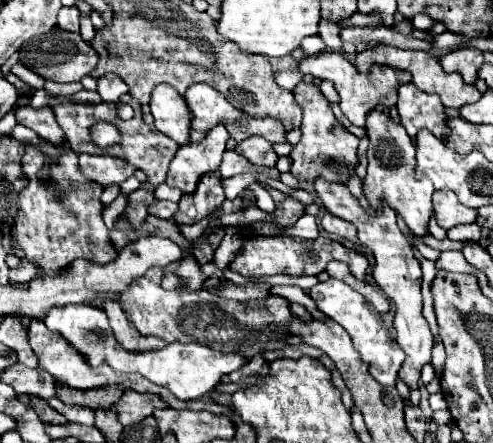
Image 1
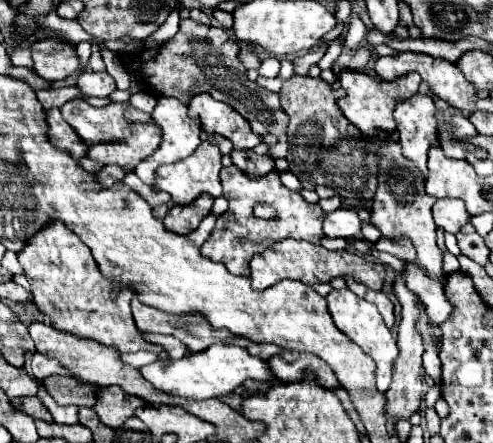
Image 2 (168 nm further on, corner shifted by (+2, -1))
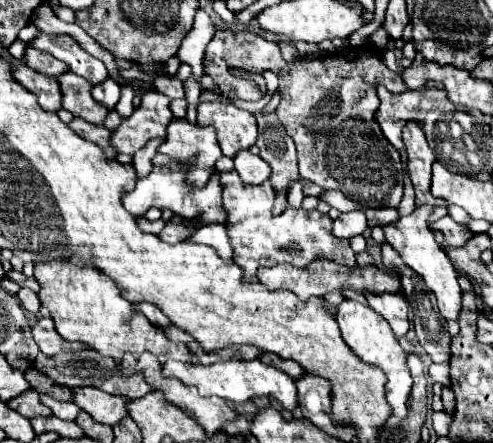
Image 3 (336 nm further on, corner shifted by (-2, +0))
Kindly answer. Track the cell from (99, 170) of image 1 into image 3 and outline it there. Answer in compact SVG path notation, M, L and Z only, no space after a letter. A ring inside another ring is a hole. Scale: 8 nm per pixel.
M148 92L142 96L142 106L114 130L110 144L122 154L134 154L148 140L166 136L166 124L170 120L170 98L162 92Z

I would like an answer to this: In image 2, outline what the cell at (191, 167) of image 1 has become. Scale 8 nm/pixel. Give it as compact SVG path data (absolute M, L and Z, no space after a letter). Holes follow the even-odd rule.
M202 141L198 145L198 149L182 159L182 161L176 161L176 163L168 163L168 165L160 165L156 169L156 181L154 181L154 187L160 189L160 191L166 191L170 193L172 201L178 203L178 205L188 205L192 203L200 193L210 193L212 197L220 197L222 195L222 185L220 185L220 149L216 143L210 143L210 141Z

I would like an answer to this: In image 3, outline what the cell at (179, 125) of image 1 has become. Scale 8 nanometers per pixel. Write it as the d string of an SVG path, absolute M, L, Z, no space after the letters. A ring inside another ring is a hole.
M178 118L178 120L172 120L168 124L168 136L166 136L166 142L160 144L158 148L160 154L180 162L180 164L186 164L188 166L188 172L186 172L186 180L192 188L204 188L204 184L208 184L210 176L216 174L216 160L222 156L220 152L220 146L218 146L218 140L216 140L216 132L214 128L200 128L200 126L192 126L188 124L184 118Z

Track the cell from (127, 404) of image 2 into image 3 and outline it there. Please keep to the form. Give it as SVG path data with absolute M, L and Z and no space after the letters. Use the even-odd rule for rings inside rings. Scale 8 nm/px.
M72 388L74 392L74 404L78 404L82 410L86 410L94 420L100 424L118 424L126 414L128 398L106 394L98 388Z

